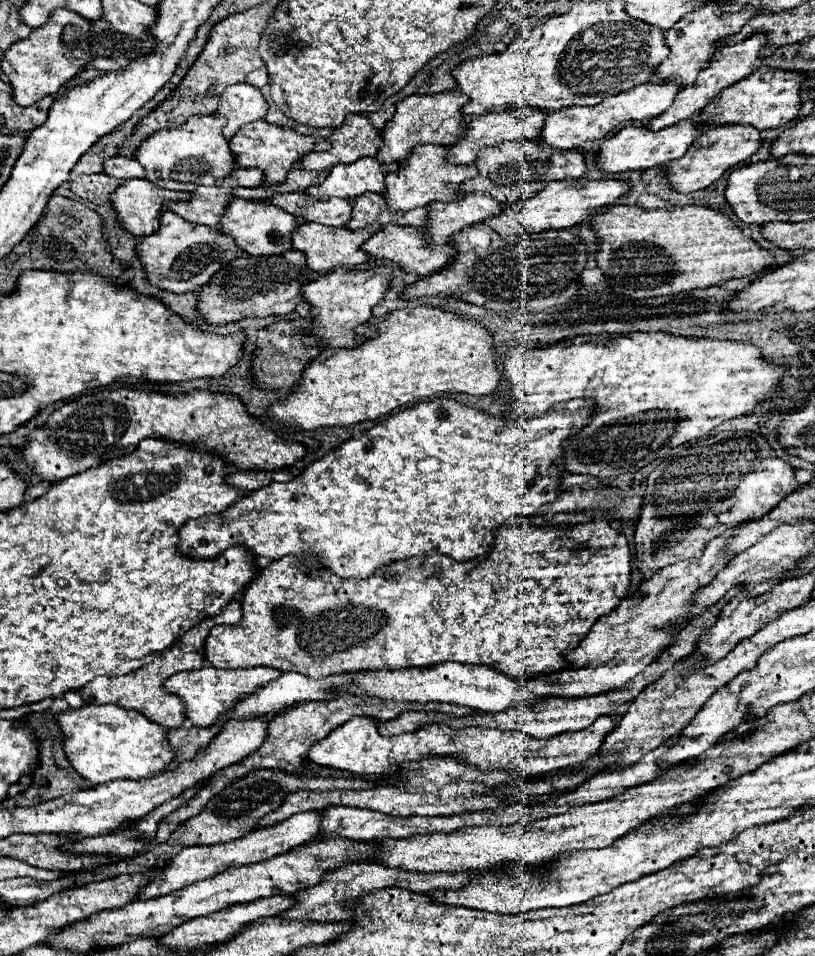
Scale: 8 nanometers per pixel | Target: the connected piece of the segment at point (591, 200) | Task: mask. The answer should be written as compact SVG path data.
M560 180L546 184L534 196L526 196L522 202L514 202L512 206L504 206L498 216L490 216L484 220L492 230L500 236L514 234L538 234L544 230L562 230L572 228L584 222L596 210L612 204L616 198L628 192L628 184L622 180Z

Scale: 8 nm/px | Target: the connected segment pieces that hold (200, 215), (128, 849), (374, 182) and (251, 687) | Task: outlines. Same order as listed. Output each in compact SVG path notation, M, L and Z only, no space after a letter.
M232 184L224 186L202 186L198 188L188 202L166 202L166 210L176 212L184 220L192 224L204 224L216 228L220 218L230 204Z
M182 795L158 806L150 814L146 814L142 820L134 822L130 828L110 832L104 836L94 836L90 840L80 840L70 848L70 852L76 854L110 854L116 858L132 856L136 850L142 850L156 834L158 822L166 818L168 814L176 810L176 802L186 802Z
M362 158L362 160L356 160L354 164L338 164L334 166L332 170L328 170L328 176L322 184L314 186L314 188L308 188L306 190L306 196L308 198L316 198L316 200L330 200L330 198L346 198L346 200L354 200L366 192L376 192L376 194L382 194L386 190L386 184L384 184L384 178L386 178L386 172L388 172L388 166L380 164L376 158Z
M204 666L198 670L188 670L188 672L178 672L164 680L164 690L170 694L178 694L182 704L184 704L184 716L190 720L194 726L212 726L220 714L226 714L232 710L232 706L242 698L246 692L254 692L262 688L266 682L276 680L280 676L278 670L266 668L266 666L256 666L256 668L238 668L238 670L218 670L214 666Z

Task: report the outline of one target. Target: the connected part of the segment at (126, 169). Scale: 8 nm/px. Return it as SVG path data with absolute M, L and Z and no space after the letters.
M112 156L104 160L104 174L118 180L130 180L130 178L144 178L144 168L134 158L126 156Z

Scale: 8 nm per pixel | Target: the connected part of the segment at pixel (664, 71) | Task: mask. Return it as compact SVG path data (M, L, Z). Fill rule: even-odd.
M706 4L706 6L696 8L690 14L682 16L682 20L678 20L674 24L674 28L666 30L666 46L670 48L670 56L662 64L658 64L658 72L654 72L654 82L678 80L684 86L694 84L694 78L698 76L698 72L702 68L706 68L712 54L718 50L718 46L720 46L718 38L740 32L740 28L754 14L758 14L758 10L754 10L754 8L746 8L742 12L732 12L732 14L720 14L718 4Z

